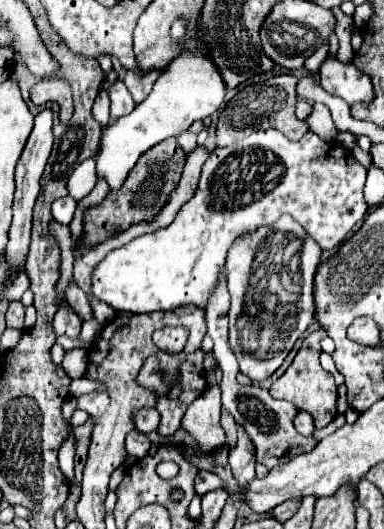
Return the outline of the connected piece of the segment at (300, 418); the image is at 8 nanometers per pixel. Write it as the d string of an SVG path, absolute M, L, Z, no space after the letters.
M298 411L298 415L294 417L294 429L296 429L300 435L310 437L310 435L312 435L312 431L314 431L312 415L310 415L308 411Z

